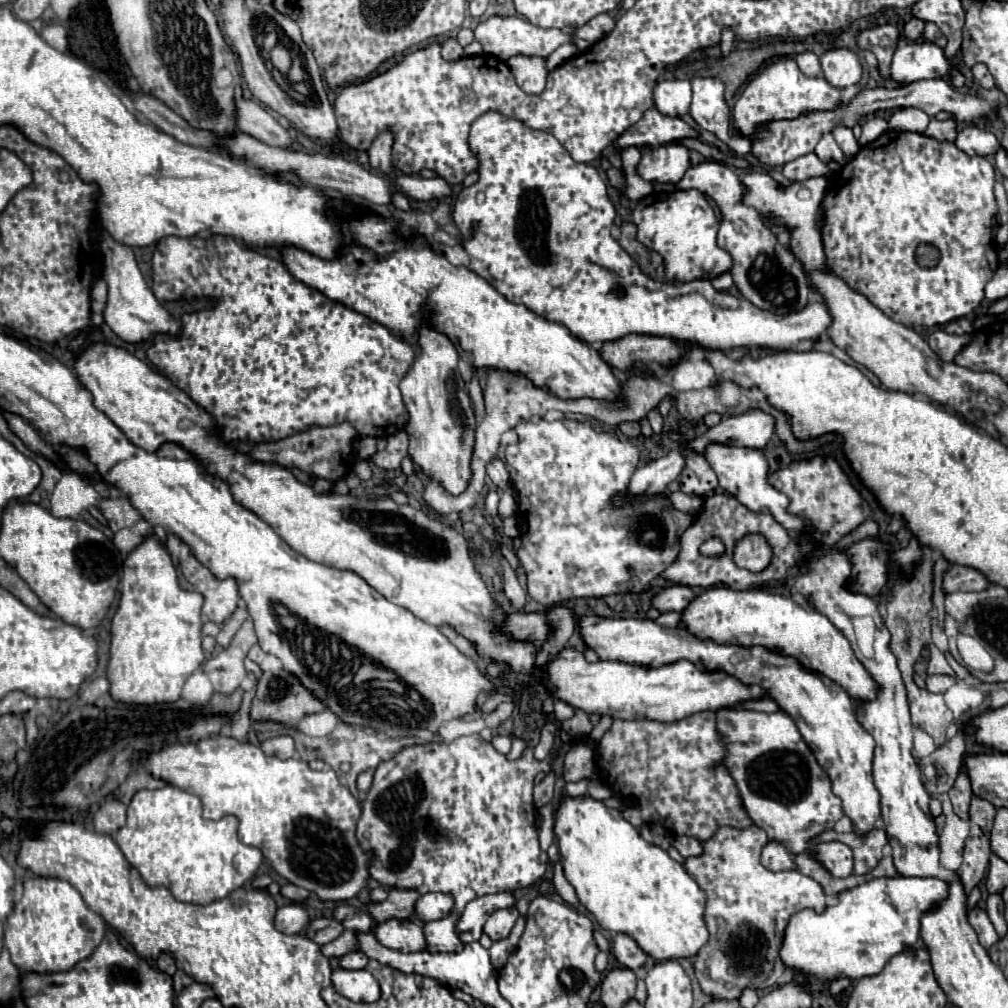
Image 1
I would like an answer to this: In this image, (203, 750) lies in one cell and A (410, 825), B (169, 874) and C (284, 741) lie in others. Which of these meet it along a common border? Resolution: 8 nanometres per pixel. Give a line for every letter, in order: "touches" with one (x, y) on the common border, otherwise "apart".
A: touches (361, 845)
B: touches (219, 819)
C: touches (275, 756)

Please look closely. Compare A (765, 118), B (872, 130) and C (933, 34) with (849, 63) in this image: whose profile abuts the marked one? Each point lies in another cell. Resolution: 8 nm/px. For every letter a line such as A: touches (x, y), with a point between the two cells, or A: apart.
A: touches (830, 82)
B: apart
C: apart

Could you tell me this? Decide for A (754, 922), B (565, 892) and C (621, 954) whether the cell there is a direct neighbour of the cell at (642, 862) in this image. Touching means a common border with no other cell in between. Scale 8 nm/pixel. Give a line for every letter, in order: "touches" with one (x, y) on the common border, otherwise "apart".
A: touches (704, 907)
B: touches (569, 882)
C: touches (635, 941)

